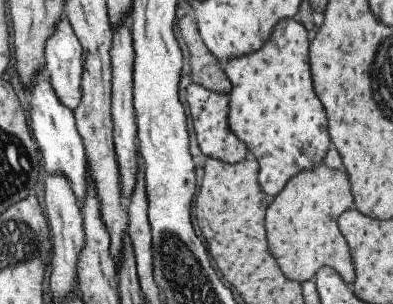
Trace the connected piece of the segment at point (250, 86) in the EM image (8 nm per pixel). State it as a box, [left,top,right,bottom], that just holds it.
[223,20,330,199]

